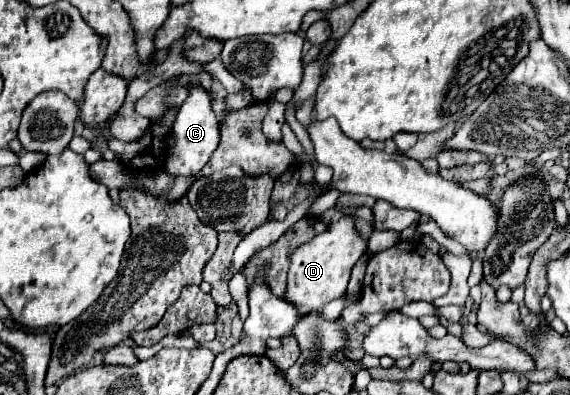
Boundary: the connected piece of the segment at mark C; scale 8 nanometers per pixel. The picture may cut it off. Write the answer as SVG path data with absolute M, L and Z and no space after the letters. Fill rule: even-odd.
M194 85L188 91L190 91L190 95L188 95L186 103L180 107L180 113L178 113L174 129L172 129L172 133L174 133L172 157L168 157L166 165L164 165L170 171L170 175L182 175L182 177L198 175L220 143L218 117L212 111L210 95L200 85Z

